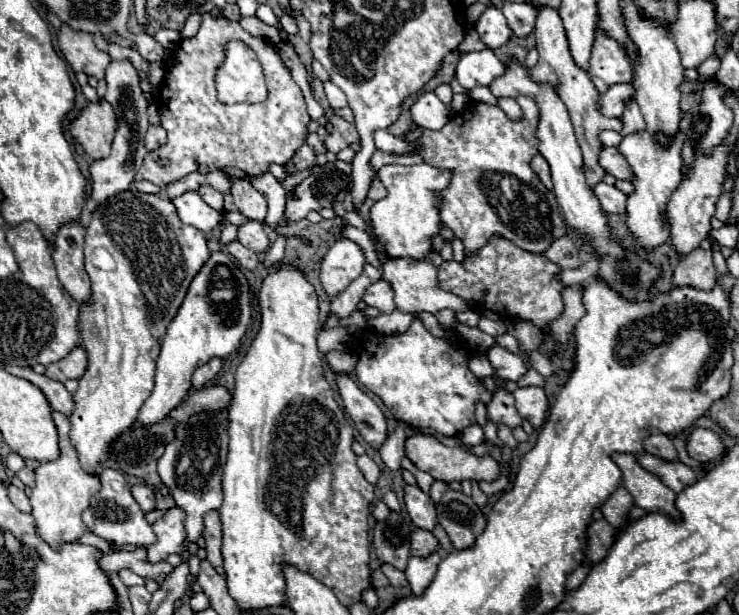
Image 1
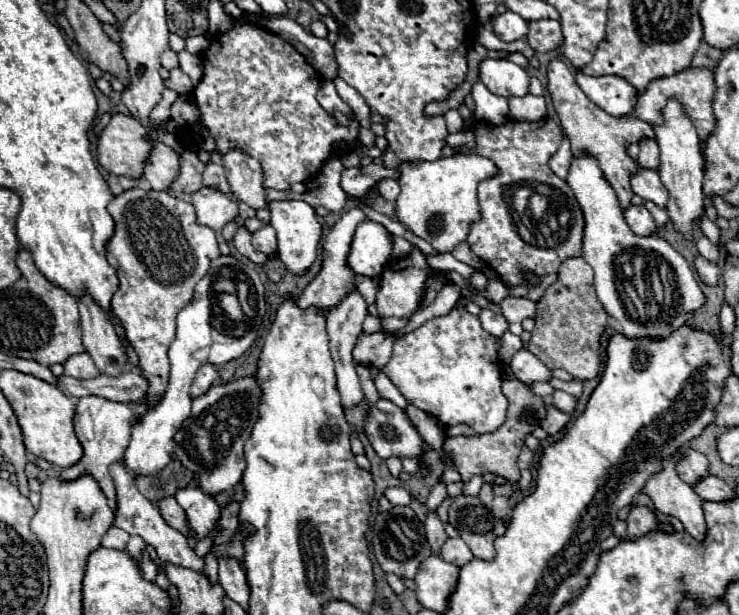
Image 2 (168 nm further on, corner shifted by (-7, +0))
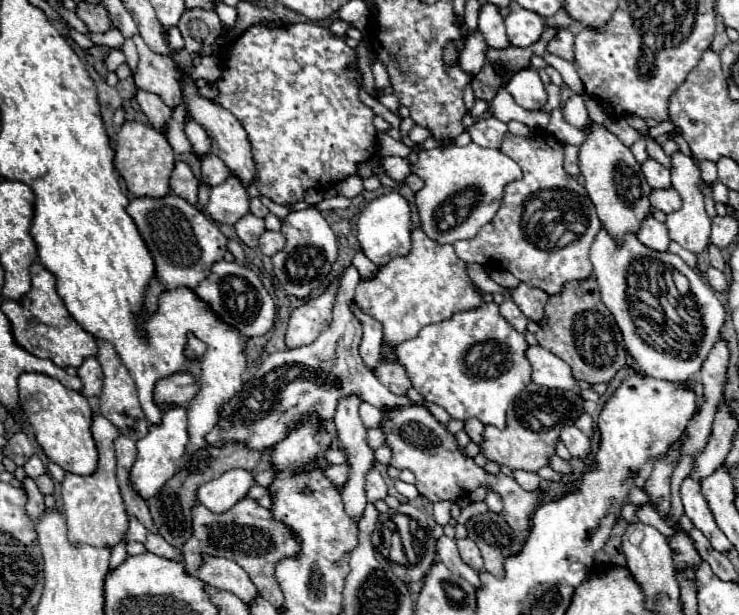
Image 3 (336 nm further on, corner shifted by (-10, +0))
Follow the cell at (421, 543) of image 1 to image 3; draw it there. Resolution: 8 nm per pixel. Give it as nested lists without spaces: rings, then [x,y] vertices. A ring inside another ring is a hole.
[[[458,539],[456,545],[458,545],[458,549],[460,549],[462,559],[464,559],[470,567],[474,567],[476,571],[480,571],[480,569],[484,567],[484,563],[482,563],[482,555],[480,555],[480,549],[476,547],[474,541],[470,541],[470,539]]]

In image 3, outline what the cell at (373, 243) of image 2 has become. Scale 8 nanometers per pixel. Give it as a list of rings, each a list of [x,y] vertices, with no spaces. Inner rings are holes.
[[[396,191],[384,193],[370,201],[358,219],[358,241],[362,245],[362,251],[368,255],[368,259],[372,259],[372,263],[376,263],[376,267],[386,265],[390,259],[406,255],[412,249],[410,231],[412,231],[410,205]]]

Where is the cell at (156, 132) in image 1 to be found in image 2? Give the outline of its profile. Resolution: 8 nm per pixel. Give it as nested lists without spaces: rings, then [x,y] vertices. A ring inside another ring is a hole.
[[[155,141],[151,153],[145,161],[145,171],[143,171],[143,177],[147,179],[151,189],[153,191],[167,191],[171,181],[177,175],[177,169],[179,169],[177,153],[169,145]]]

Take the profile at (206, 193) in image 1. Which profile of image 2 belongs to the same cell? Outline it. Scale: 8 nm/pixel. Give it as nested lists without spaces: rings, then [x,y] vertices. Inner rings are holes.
[[[207,163],[205,173],[203,173],[203,185],[211,187],[211,189],[219,189],[221,193],[229,193],[229,183],[225,179],[225,171],[221,165],[215,163]]]

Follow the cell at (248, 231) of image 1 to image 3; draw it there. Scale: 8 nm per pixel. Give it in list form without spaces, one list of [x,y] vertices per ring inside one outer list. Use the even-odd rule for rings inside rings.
[[[264,231],[260,237],[260,251],[268,257],[278,253],[286,245],[286,239],[280,231]]]

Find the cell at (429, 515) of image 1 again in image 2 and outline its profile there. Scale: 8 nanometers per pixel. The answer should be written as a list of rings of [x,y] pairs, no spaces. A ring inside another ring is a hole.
[[[429,511],[429,513],[427,513],[425,535],[427,535],[427,543],[429,543],[429,547],[431,547],[433,553],[437,555],[439,549],[441,549],[441,545],[443,545],[445,539],[447,539],[447,533],[445,533],[445,529],[443,529],[443,523],[441,523],[437,511]]]

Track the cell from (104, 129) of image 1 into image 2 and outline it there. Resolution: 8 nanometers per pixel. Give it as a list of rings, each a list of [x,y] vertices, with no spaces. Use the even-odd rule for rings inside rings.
[[[115,113],[99,135],[97,159],[113,175],[141,177],[143,165],[153,149],[145,139],[147,129],[129,115]]]

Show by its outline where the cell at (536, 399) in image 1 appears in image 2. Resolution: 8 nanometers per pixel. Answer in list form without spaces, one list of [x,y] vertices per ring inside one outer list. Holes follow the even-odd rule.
[[[545,403],[547,405],[547,413],[545,413],[545,419],[541,421],[541,427],[549,433],[549,435],[555,435],[559,433],[567,421],[569,421],[569,415],[563,413],[561,409],[557,409],[553,403]]]

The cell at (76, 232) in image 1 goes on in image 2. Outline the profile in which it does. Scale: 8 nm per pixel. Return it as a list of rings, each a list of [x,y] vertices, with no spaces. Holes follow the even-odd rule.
[[[91,295],[77,297],[77,303],[81,313],[83,345],[93,357],[97,369],[103,375],[121,375],[127,371],[127,355],[107,311]]]

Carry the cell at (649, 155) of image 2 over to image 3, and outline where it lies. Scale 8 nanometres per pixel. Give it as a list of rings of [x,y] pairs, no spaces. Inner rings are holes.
[[[648,159],[642,165],[642,171],[650,183],[652,189],[670,189],[670,171],[666,167],[662,167],[660,163],[656,163],[654,159]]]

